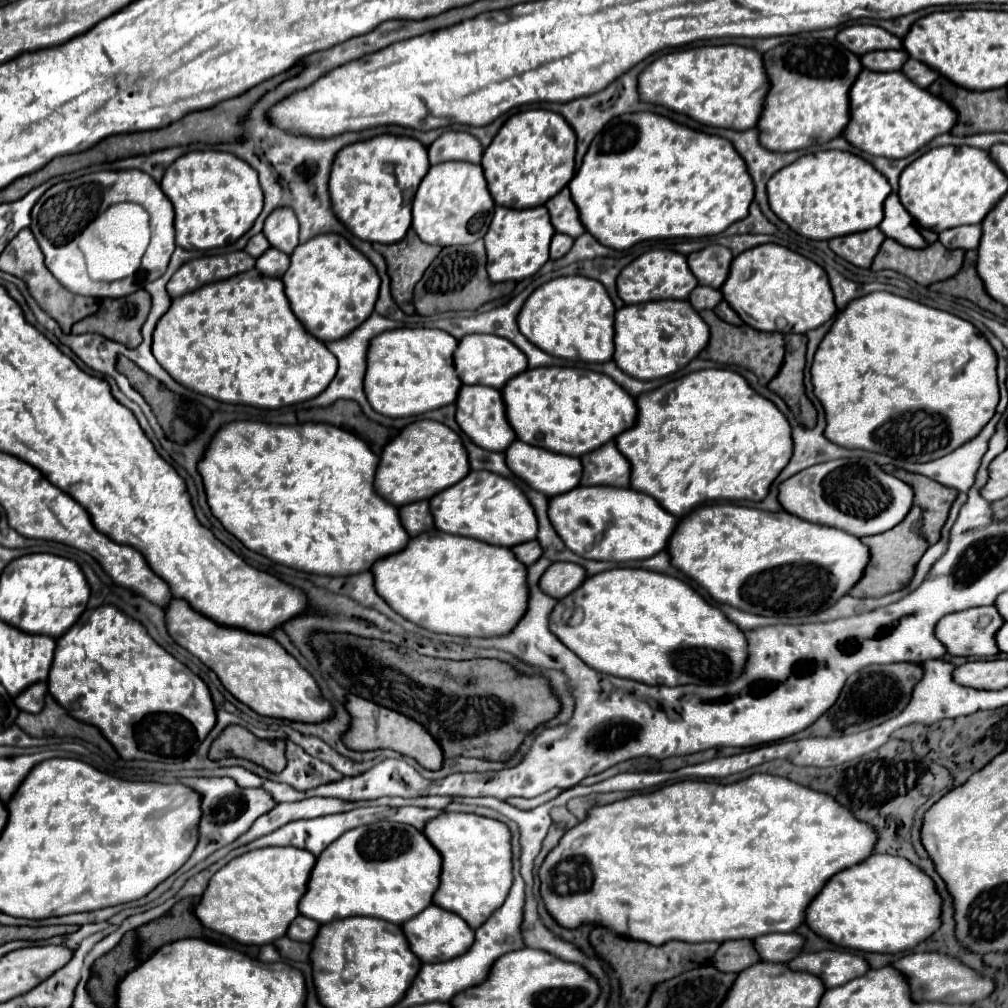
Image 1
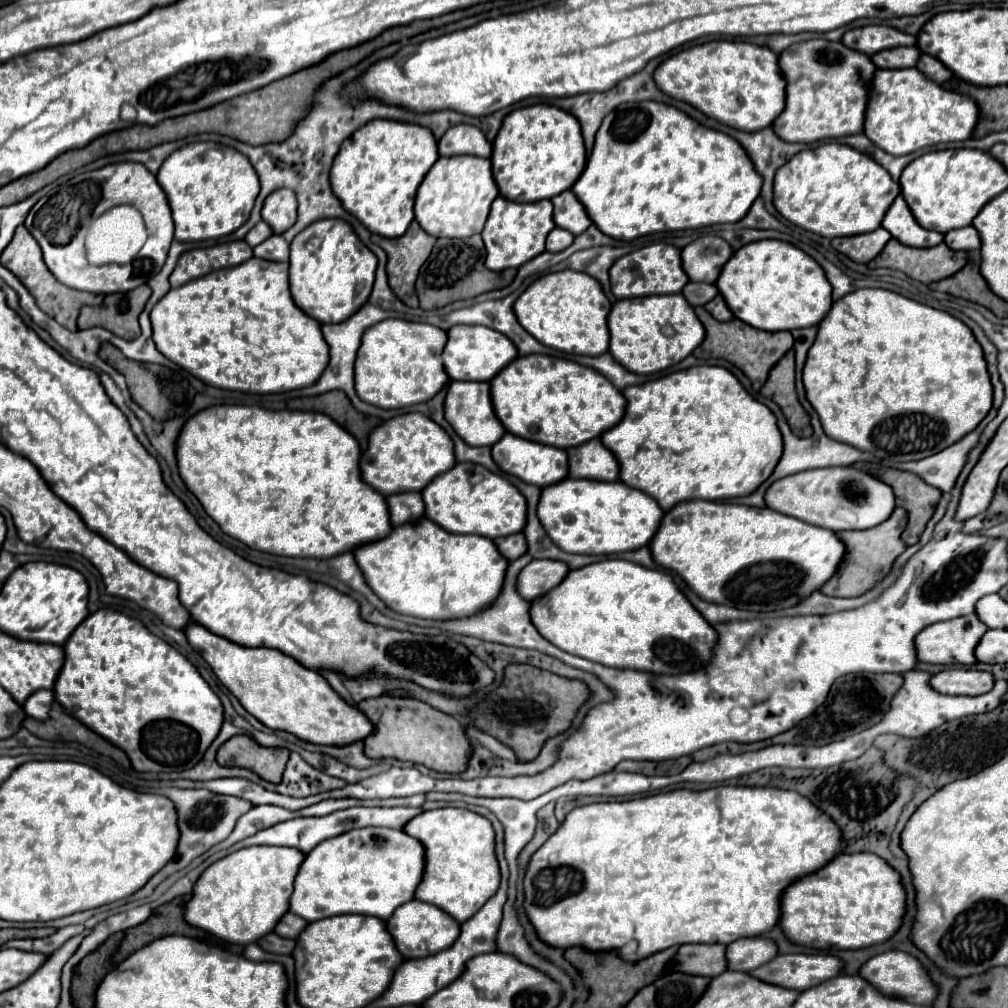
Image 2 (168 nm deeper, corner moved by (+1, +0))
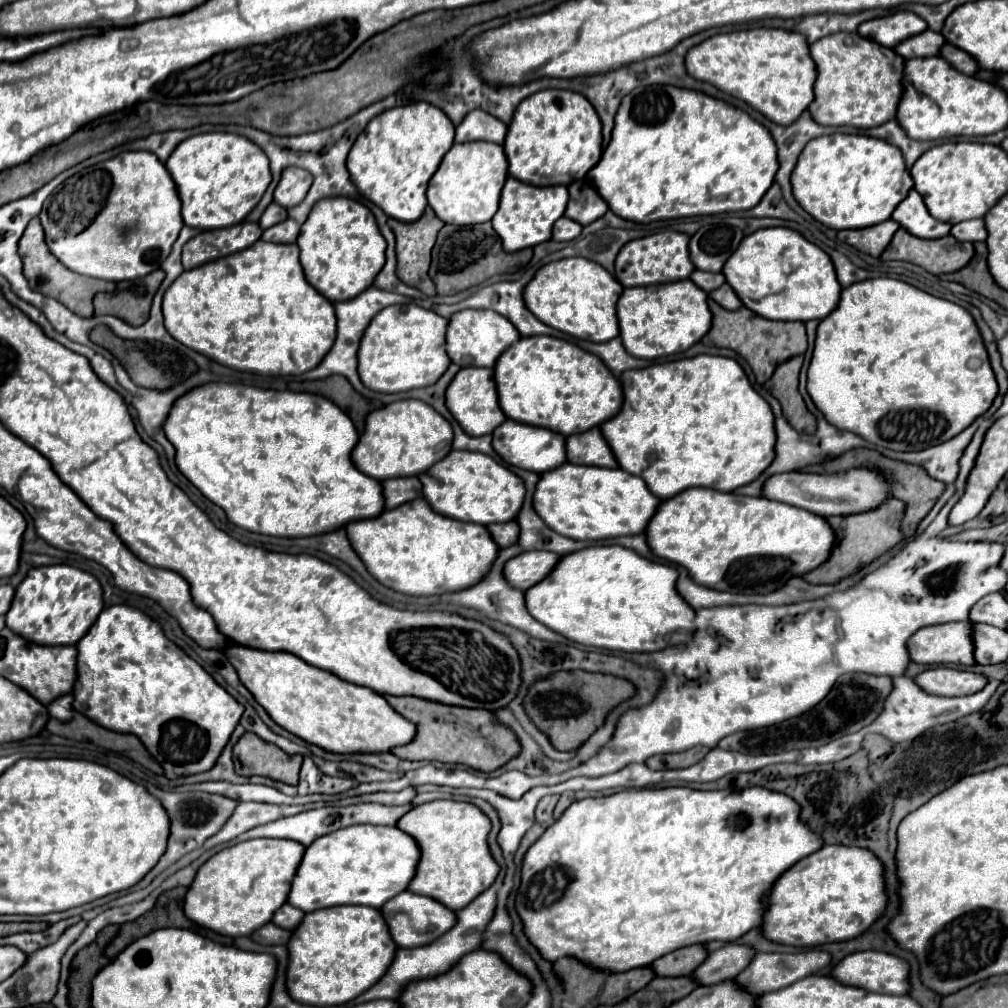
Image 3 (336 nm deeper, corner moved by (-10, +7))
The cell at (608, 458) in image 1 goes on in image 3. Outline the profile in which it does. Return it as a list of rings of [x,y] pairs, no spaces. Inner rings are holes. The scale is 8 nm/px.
[[[590,429],[588,433],[578,433],[566,439],[568,461],[574,465],[596,465],[596,467],[618,467],[618,461],[602,437],[600,429]]]

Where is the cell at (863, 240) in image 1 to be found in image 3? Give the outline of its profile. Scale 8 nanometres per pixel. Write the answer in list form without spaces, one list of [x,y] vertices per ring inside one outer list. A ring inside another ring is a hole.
[[[888,219],[888,221],[880,223],[880,225],[842,231],[842,237],[844,237],[846,243],[856,247],[858,251],[867,253],[872,257],[880,257],[880,253],[888,247],[888,243],[890,243],[892,235],[898,231],[898,227],[900,225],[894,219]]]

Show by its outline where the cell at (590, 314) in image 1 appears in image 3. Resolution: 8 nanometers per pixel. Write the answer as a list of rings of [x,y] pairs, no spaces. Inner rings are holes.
[[[570,257],[544,265],[526,285],[524,303],[542,323],[562,333],[584,341],[604,343],[618,337],[616,301],[622,291],[624,287],[600,265],[582,257]]]

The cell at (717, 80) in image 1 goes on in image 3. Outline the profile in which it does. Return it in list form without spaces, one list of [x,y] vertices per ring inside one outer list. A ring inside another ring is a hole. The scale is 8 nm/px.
[[[760,27],[760,29],[714,35],[698,43],[686,53],[686,69],[688,69],[688,75],[694,77],[696,81],[714,85],[722,93],[748,103],[752,109],[760,111],[764,117],[780,125],[790,125],[792,121],[796,121],[796,117],[802,111],[806,111],[806,107],[814,99],[812,85],[816,79],[816,67],[808,53],[808,43],[804,41],[804,37],[800,37],[800,33],[792,33],[784,29],[762,29]]]

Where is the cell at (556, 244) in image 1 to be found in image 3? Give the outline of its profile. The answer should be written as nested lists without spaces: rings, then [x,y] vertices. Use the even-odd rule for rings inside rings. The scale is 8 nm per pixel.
[[[562,217],[556,221],[554,225],[554,231],[552,231],[552,239],[554,241],[572,241],[580,235],[582,231],[582,225],[576,223],[576,221],[570,221],[568,217]]]

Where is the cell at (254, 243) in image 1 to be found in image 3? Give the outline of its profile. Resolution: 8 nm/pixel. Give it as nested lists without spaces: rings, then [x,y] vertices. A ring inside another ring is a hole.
[[[270,203],[268,209],[264,211],[262,219],[260,219],[260,227],[262,227],[262,229],[268,229],[268,227],[272,227],[272,225],[276,225],[276,223],[282,223],[286,217],[288,217],[288,213],[286,213],[280,205]]]

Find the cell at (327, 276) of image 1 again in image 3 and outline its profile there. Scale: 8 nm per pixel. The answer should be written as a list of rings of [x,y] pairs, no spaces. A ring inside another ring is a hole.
[[[330,197],[328,201],[318,201],[318,205],[314,205],[302,225],[298,247],[306,281],[330,303],[350,301],[360,295],[374,283],[384,267],[386,241],[378,231],[372,211],[346,197]]]

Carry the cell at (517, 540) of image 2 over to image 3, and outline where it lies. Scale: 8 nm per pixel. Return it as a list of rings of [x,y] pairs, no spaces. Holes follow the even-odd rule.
[[[508,521],[508,525],[490,525],[488,531],[492,533],[494,541],[500,547],[508,547],[508,545],[516,545],[518,543],[518,535],[520,535],[520,527],[516,521]]]

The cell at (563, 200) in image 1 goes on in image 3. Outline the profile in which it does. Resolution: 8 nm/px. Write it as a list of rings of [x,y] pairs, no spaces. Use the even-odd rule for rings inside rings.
[[[574,181],[572,185],[568,185],[568,193],[570,201],[564,215],[580,225],[588,225],[608,211],[606,201],[588,181]]]

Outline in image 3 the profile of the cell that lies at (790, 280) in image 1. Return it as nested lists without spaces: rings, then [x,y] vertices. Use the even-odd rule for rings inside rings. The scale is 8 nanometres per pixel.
[[[786,227],[760,229],[744,237],[722,273],[748,309],[774,321],[824,319],[836,309],[842,291],[830,257],[798,231]]]

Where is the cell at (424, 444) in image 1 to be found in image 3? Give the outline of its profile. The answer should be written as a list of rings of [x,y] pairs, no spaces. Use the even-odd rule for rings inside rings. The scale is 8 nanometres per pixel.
[[[404,399],[372,411],[366,417],[366,431],[354,447],[352,461],[362,473],[378,481],[416,477],[452,451],[452,439],[450,423],[434,407],[418,399]]]

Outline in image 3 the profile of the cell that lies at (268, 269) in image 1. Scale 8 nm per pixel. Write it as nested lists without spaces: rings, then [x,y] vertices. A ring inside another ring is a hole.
[[[286,219],[280,225],[274,225],[272,229],[266,229],[262,239],[270,241],[270,243],[284,243],[284,245],[288,245],[288,243],[296,243],[298,235],[300,235],[300,225],[294,219]]]

